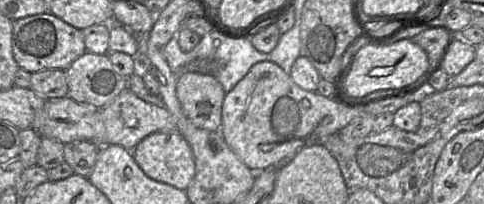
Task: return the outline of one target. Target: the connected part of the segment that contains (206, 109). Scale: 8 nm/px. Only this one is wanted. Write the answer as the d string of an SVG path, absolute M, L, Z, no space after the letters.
M194 72L176 75L176 95L185 115L199 128L221 130L226 94L222 84L213 75Z

